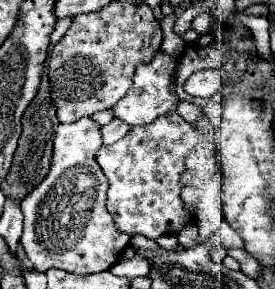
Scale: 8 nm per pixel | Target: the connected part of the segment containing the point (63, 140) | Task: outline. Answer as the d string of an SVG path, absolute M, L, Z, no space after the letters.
M90 117L60 125L54 137L52 163L46 179L20 203L24 215L20 243L38 273L46 273L48 269L64 269L68 273L106 271L118 261L130 241L130 235L120 233L114 227L112 215L106 211L108 181L96 161L100 147L100 125Z

